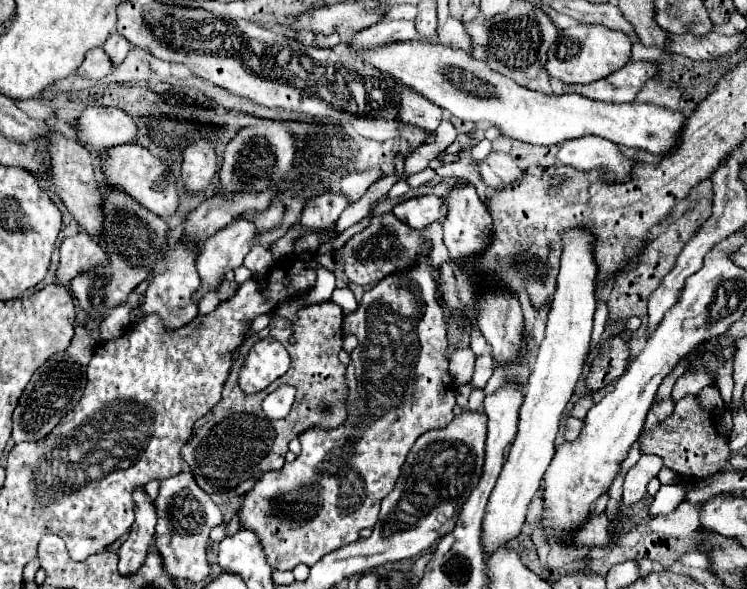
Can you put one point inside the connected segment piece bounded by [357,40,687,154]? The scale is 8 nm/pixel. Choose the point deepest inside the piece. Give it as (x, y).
(469, 89)

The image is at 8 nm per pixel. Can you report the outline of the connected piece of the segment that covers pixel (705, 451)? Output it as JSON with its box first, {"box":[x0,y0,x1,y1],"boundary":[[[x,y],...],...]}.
{"box":[639,394,731,478],"boundary":[[[691,394],[675,402],[673,414],[669,414],[653,430],[639,436],[639,448],[641,452],[661,456],[663,464],[669,470],[685,478],[709,478],[721,472],[731,458],[729,440],[719,434],[717,414],[715,412],[707,414],[707,410],[699,408],[695,402],[695,396]]]}

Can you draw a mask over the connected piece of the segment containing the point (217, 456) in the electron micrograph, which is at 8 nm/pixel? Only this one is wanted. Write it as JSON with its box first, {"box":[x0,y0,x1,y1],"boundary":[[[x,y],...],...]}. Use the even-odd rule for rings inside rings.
{"box":[181,302,347,494],"boundary":[[[333,302],[313,304],[305,306],[297,312],[295,320],[289,322],[287,318],[273,314],[271,322],[261,332],[251,332],[243,340],[237,352],[237,360],[233,362],[231,374],[227,378],[227,384],[223,388],[221,402],[199,422],[193,426],[193,436],[189,442],[181,448],[181,458],[189,466],[191,474],[195,476],[195,482],[201,490],[207,494],[225,494],[235,492],[235,488],[249,480],[255,474],[263,474],[269,470],[281,470],[285,464],[287,444],[301,432],[309,428],[335,428],[347,420],[347,382],[345,382],[345,366],[339,360],[339,352],[343,348],[343,310]],[[271,336],[279,340],[289,356],[291,356],[291,368],[277,378],[267,390],[257,394],[245,394],[239,384],[239,368],[243,366],[243,360],[249,352],[249,348],[265,338]],[[289,336],[295,336],[295,344],[289,342]],[[281,384],[291,384],[297,390],[295,402],[291,412],[283,420],[267,420],[261,410],[263,398],[277,390]],[[321,404],[327,404],[327,410],[319,410]],[[255,418],[261,422],[267,422],[267,426],[255,426]]]}

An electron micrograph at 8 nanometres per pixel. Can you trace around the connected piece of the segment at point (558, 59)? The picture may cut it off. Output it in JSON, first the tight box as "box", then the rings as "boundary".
{"box":[547,26,631,84],"boundary":[[[571,26],[567,30],[561,30],[551,44],[549,60],[547,60],[547,72],[551,78],[557,78],[565,84],[589,84],[595,80],[601,80],[603,76],[609,76],[611,72],[625,66],[631,58],[631,38],[625,32],[609,30],[605,26]]]}

